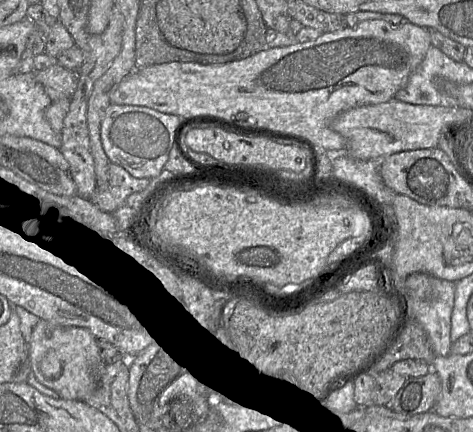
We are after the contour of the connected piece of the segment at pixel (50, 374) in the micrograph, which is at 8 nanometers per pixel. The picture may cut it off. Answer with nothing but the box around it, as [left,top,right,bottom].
[28,322,104,401]

